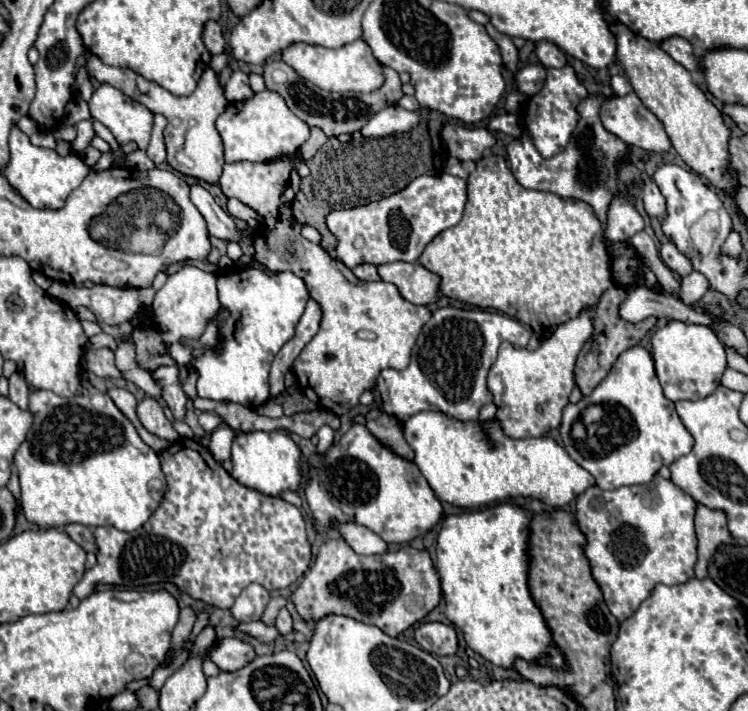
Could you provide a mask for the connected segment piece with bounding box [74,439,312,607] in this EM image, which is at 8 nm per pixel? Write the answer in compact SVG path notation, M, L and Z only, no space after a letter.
M178 439L172 443L166 451L160 453L160 463L168 483L164 501L152 513L146 525L132 533L110 525L94 529L98 543L98 563L96 567L88 569L82 581L74 587L74 595L78 599L88 597L100 583L138 589L142 585L170 581L180 591L190 593L194 599L200 599L210 607L232 607L236 597L250 583L260 583L268 591L274 591L294 585L300 575L304 575L312 559L312 549L298 507L286 503L280 497L268 497L260 491L252 491L250 487L240 485L218 461L214 461L210 451L194 439Z

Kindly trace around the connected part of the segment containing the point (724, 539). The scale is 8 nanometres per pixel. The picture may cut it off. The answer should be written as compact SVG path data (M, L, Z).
M696 505L694 525L696 525L696 537L698 537L698 561L696 561L694 573L698 579L704 579L706 565L712 553L716 551L718 545L732 543L732 537L726 527L724 511L712 511L704 505Z

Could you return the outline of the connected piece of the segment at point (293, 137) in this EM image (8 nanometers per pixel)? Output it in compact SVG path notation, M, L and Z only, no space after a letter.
M268 89L256 93L246 101L230 103L226 111L216 119L216 131L222 137L224 157L228 163L234 161L266 163L282 155L294 155L310 135L310 127L288 109L288 105L278 93Z

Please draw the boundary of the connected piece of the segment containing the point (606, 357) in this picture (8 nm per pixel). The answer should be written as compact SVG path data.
M602 297L600 303L596 305L594 333L582 347L578 361L576 361L576 369L574 369L576 385L580 387L582 395L590 395L592 389L608 375L608 371L614 365L614 361L618 359L618 355L622 351L626 351L628 347L634 347L656 325L656 317L648 317L646 321L640 321L640 323L626 323L624 319L620 319L620 315L618 315L620 301L622 301L622 297Z

